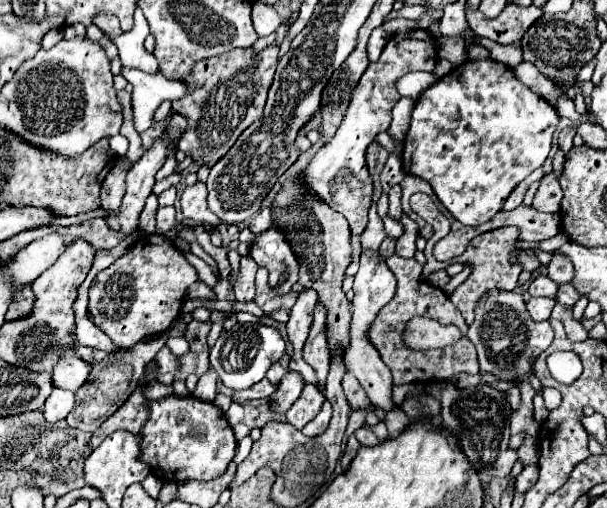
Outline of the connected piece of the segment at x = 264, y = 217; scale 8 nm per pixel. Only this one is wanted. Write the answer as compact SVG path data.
M263 209L255 219L251 219L249 229L253 233L261 233L261 231L267 231L269 225L271 225L271 209Z

